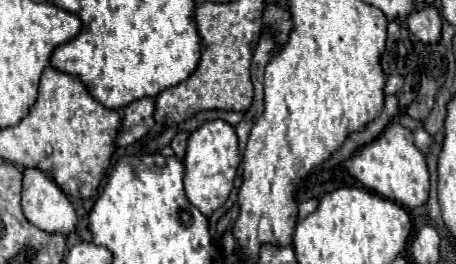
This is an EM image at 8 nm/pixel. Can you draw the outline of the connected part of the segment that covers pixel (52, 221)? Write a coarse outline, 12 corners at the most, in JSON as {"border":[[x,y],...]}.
{"border":[[24,168],[28,222],[70,234],[76,212],[40,168]]}

